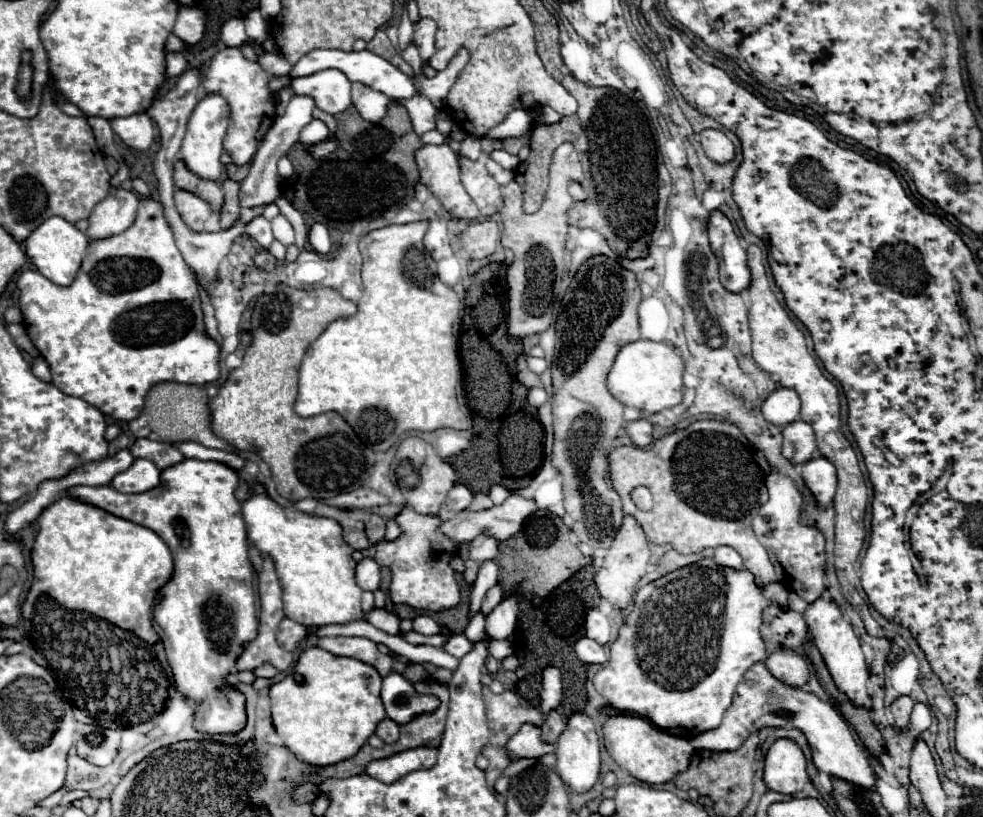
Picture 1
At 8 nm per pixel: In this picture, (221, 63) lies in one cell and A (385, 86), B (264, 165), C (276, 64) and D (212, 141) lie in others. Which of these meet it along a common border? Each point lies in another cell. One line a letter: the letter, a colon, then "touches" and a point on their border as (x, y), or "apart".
A: touches (269, 88)
B: touches (263, 136)
C: touches (262, 68)
D: touches (229, 115)

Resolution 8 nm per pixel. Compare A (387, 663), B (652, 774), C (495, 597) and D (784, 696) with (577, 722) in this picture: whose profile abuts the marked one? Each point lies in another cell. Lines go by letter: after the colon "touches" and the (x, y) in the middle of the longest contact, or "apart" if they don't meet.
A: apart
B: touches (600, 739)
C: apart
D: apart

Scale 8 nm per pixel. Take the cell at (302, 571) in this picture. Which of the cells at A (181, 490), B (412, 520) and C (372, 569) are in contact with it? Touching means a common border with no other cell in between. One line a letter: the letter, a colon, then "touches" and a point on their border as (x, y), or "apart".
A: touches (244, 522)
B: apart
C: touches (356, 581)

